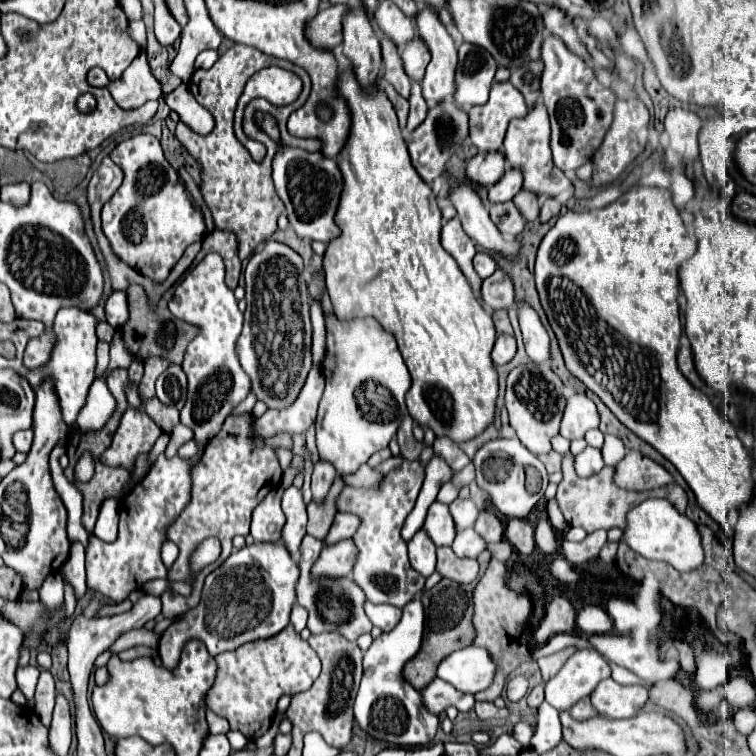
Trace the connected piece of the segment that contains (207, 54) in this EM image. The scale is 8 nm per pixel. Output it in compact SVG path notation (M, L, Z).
M202 51L198 57L196 57L196 69L210 69L218 59L218 51Z

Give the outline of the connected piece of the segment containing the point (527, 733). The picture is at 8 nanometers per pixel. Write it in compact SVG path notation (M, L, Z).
M520 721L516 727L514 727L514 737L526 747L528 743L530 743L530 739L532 739L532 735L536 733L536 725L532 725L532 723L526 723L526 721Z

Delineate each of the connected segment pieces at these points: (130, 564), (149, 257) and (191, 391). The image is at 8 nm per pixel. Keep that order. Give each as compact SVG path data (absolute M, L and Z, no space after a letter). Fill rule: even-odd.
M166 455L158 457L158 461L154 461L150 473L146 477L142 477L142 481L138 481L132 491L120 501L120 531L118 531L118 539L114 543L104 543L100 541L96 535L90 535L90 541L86 545L86 583L92 591L98 591L106 597L110 597L112 601L120 603L124 601L132 591L142 589L144 583L152 581L152 579L166 579L168 577L168 569L164 567L162 559L160 559L160 549L164 545L164 541L168 541L166 537L166 529L176 521L176 517L182 513L182 509L190 503L190 489L192 489L192 469L198 463L198 457L190 457L190 459L182 459L182 457L172 457L168 459Z
M140 133L130 137L122 141L110 157L124 171L124 181L102 207L104 235L124 263L142 275L150 275L154 281L164 281L186 247L202 241L206 233L204 215L194 209L184 183L166 161L160 141L154 135Z
M218 253L206 255L180 281L180 285L174 291L174 297L168 303L168 309L172 315L176 315L176 317L180 317L180 319L184 319L184 321L188 321L200 329L198 337L190 341L186 355L184 355L184 363L182 363L182 367L186 369L186 375L188 375L188 399L186 399L184 409L180 411L180 423L190 427L194 431L194 441L200 447L204 447L204 445L208 445L210 439L214 439L218 435L218 429L222 429L222 423L232 413L232 409L238 403L242 403L246 399L246 395L250 393L250 377L244 373L244 369L240 367L238 357L234 353L234 345L236 345L236 339L242 331L244 317L238 309L238 301L234 297L234 291L228 289L224 283L224 263L222 263L222 257Z

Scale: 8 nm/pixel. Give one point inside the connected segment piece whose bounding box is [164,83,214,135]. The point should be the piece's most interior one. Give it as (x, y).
(180, 100)

